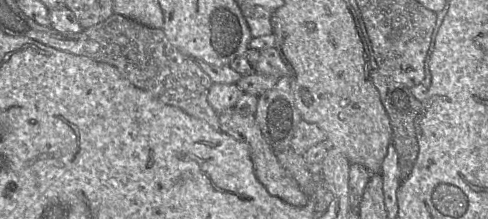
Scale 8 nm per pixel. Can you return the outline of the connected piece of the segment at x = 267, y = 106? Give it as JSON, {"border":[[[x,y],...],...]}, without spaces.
{"border":[[[289,75],[280,77],[272,89],[258,97],[254,117],[275,153],[291,149],[302,117],[295,106]]]}

